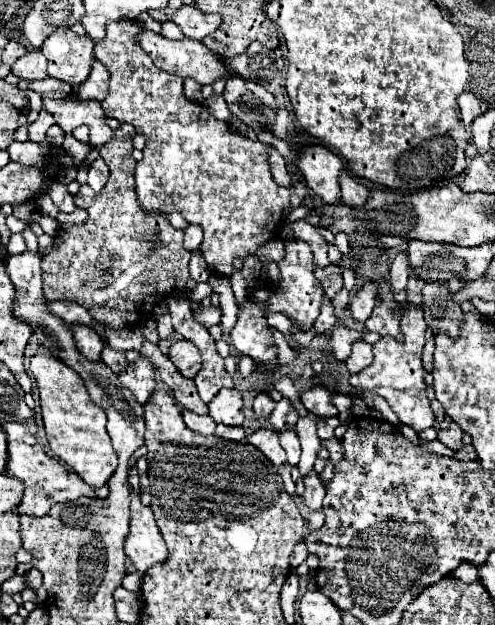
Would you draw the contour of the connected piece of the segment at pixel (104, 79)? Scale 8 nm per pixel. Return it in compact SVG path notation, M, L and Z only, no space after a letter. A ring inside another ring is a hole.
M95 61L87 83L79 85L77 95L67 95L65 99L97 99L97 101L103 101L107 95L107 89L109 89L109 71L103 63Z

